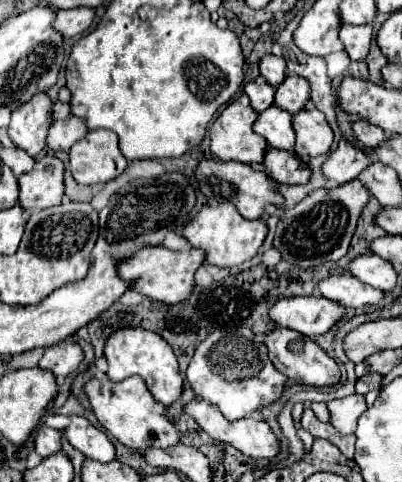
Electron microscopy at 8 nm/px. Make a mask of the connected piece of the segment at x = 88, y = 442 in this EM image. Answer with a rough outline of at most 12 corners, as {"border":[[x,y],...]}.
{"border":[[74,415],[64,435],[84,457],[116,459],[114,443],[86,417]]}

